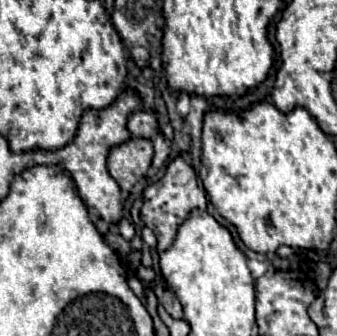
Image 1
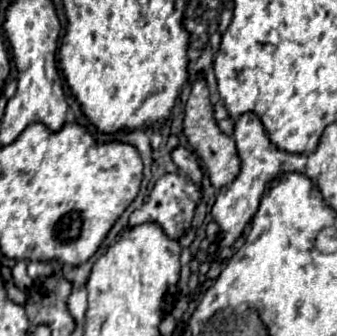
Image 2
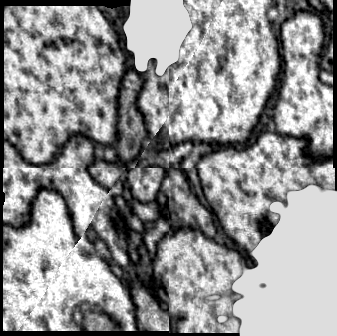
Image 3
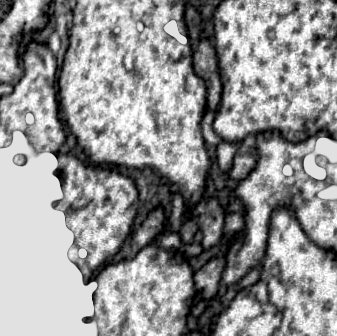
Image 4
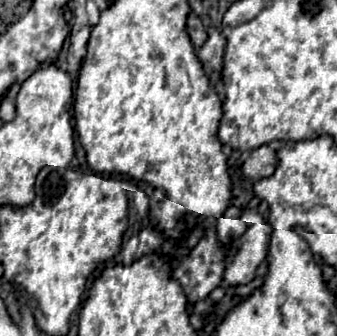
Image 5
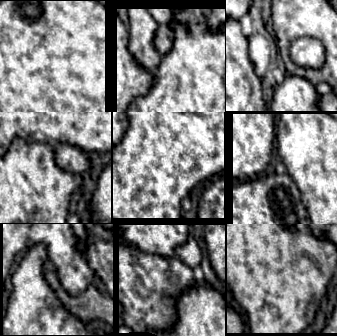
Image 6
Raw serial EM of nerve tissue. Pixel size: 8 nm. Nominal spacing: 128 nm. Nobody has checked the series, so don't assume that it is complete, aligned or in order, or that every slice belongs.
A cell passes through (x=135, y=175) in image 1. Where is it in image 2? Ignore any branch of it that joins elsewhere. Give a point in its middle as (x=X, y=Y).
(x=221, y=162)

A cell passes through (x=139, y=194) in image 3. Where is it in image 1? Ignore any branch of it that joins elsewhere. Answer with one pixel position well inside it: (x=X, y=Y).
(x=163, y=148)

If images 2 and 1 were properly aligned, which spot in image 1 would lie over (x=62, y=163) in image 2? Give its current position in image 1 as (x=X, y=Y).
(x=275, y=166)

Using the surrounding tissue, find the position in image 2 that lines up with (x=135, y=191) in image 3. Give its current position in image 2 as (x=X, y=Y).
(x=211, y=204)

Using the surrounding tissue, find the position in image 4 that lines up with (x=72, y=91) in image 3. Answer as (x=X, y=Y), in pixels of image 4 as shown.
(x=263, y=76)

